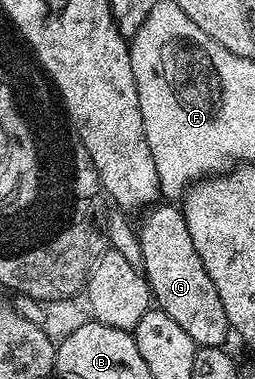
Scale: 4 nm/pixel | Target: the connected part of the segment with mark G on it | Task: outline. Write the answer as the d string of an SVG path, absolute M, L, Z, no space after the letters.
M160 201L147 208L145 215L148 216L144 224L138 227L142 245L142 274L148 281L155 306L164 311L166 317L171 317L196 342L197 347L224 347L230 336L226 305L222 305L222 297L218 297L218 289L214 289L214 281L210 281L210 273L206 273L202 257L198 257L198 249L194 249L194 240L190 238L190 229L186 229L183 210L171 202Z

